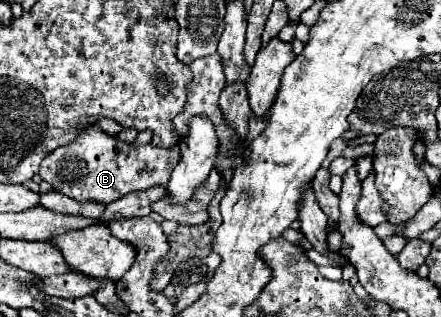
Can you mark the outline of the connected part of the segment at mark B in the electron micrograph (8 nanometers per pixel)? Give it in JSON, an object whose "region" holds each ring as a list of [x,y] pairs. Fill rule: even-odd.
{"region":[[[91,124],[79,130],[79,136],[71,144],[51,152],[43,160],[39,176],[49,182],[53,190],[69,198],[109,204],[129,192],[147,190],[157,184],[165,186],[175,164],[179,164],[179,144],[175,144],[175,148],[155,148],[153,144],[133,148],[131,142],[121,142],[117,136],[107,134],[97,124]]]}

